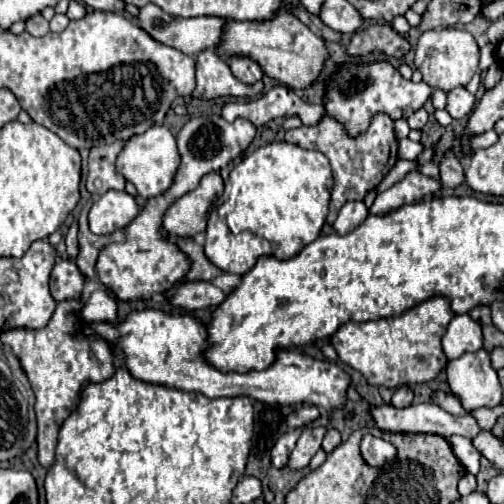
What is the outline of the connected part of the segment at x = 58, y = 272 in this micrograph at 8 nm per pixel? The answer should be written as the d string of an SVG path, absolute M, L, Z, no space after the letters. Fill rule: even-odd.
M59 260L51 272L51 294L57 302L83 296L85 278L71 260Z

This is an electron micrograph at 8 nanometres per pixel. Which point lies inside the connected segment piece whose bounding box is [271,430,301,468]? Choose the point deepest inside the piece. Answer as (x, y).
(280, 454)

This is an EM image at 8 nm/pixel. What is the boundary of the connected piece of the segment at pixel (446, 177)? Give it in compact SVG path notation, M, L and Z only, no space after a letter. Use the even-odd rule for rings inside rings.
M447 154L439 168L441 168L441 184L443 184L443 186L455 188L455 186L459 186L461 182L465 182L463 164L461 164L453 154Z

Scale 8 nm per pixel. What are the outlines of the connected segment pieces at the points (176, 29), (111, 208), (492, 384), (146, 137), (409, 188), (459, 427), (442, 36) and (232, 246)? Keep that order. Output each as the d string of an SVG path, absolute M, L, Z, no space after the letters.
M147 4L141 8L141 14L139 14L139 26L149 34L153 36L157 42L161 44L167 44L171 48L177 48L181 50L183 54L197 54L205 48L217 48L221 44L221 38L223 38L223 28L227 26L229 20L223 20L219 16L197 16L197 18L175 18L167 12L163 12L159 6L155 4Z
M109 190L89 210L89 228L93 234L109 236L117 228L125 228L139 214L139 206L127 192Z
M485 350L467 352L447 364L447 380L451 392L461 398L463 408L495 408L501 402L501 384L497 372L491 368Z
M151 126L147 132L131 136L125 142L115 164L117 172L137 188L141 198L153 198L163 194L173 184L177 166L179 166L179 152L177 152L175 136L165 126Z
M409 172L399 184L393 184L387 192L377 194L373 206L369 208L369 214L385 216L387 212L395 212L395 208L415 204L423 200L425 196L437 192L441 184L429 176L423 176L421 172Z
M387 404L375 408L373 418L385 432L427 432L439 434L443 438L449 438L453 434L475 438L481 432L473 416L453 416L437 404L413 404L407 408L395 408Z
M459 28L427 30L421 34L415 46L414 65L423 74L425 84L449 92L457 86L465 86L471 80L471 76L479 70L479 46L467 30Z
M273 142L257 148L253 154L245 156L231 170L229 180L225 182L225 192L209 214L205 230L207 232L205 256L223 272L233 272L233 274L247 274L261 256L273 256L279 260L297 256L301 248L305 248L309 242L313 242L319 236L321 226L325 224L325 216L329 212L331 188L333 188L333 176L325 154L315 150L305 150L287 142Z

